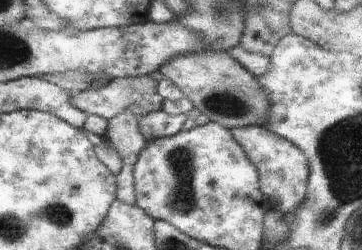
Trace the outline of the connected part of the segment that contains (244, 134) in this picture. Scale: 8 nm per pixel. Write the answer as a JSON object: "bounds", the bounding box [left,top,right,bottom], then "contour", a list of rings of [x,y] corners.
{"bounds":[232,126,309,213],"contour":[[[237,126],[232,134],[257,168],[262,194],[269,201],[275,200],[283,213],[297,207],[304,200],[309,177],[309,162],[303,152],[287,138],[279,137],[263,126]]]}

